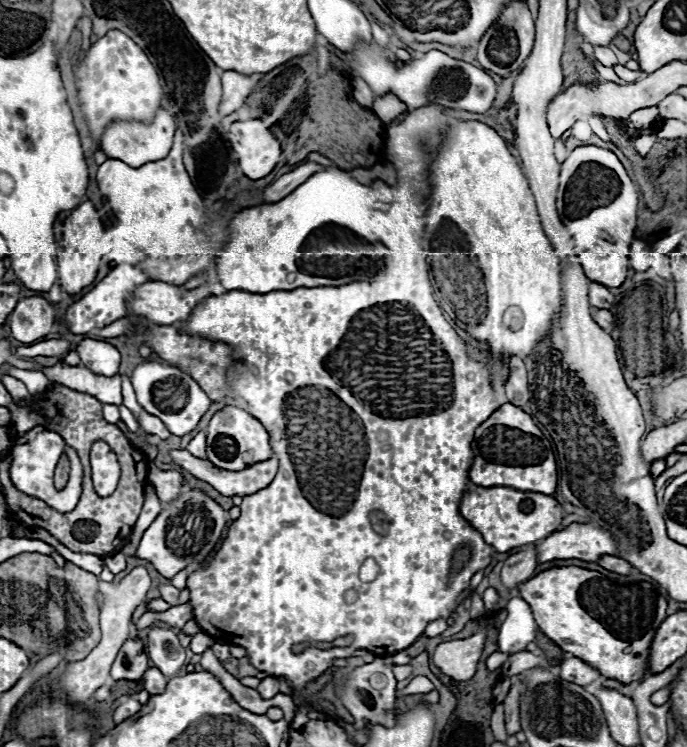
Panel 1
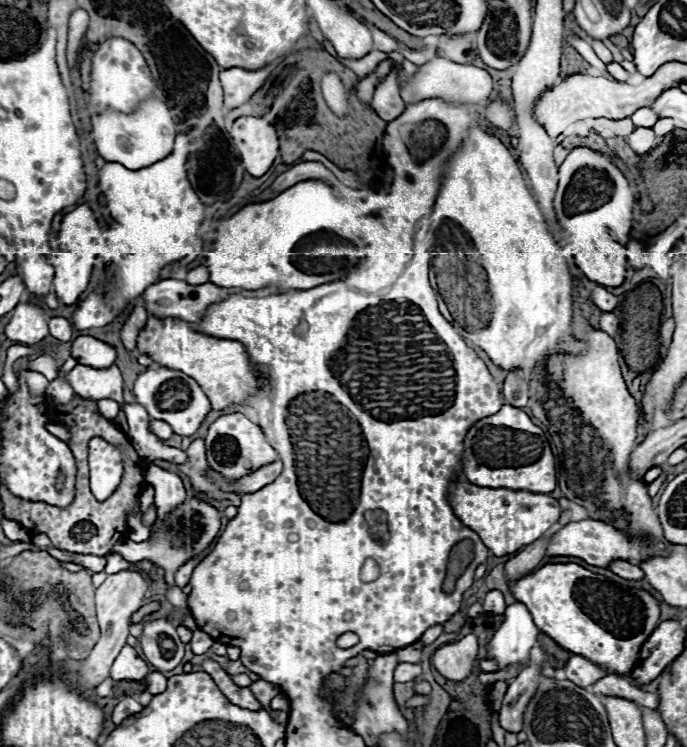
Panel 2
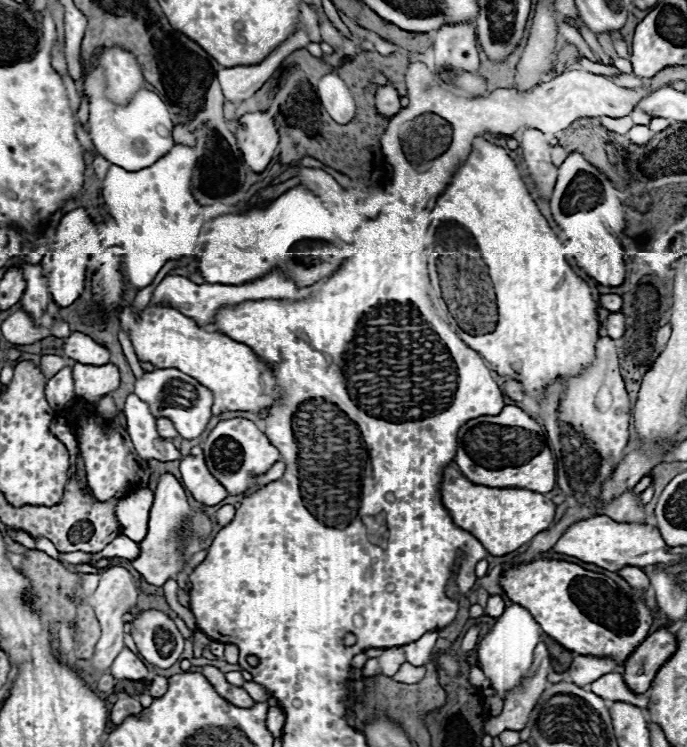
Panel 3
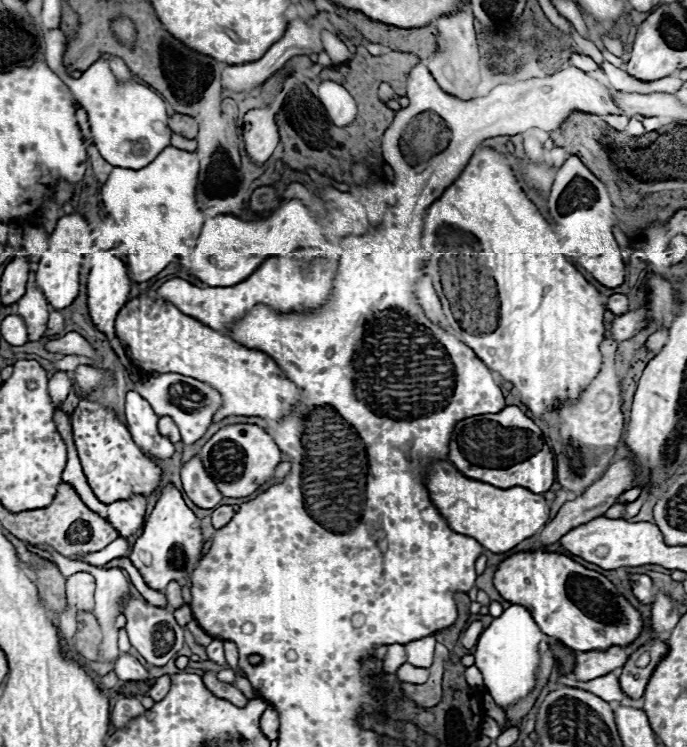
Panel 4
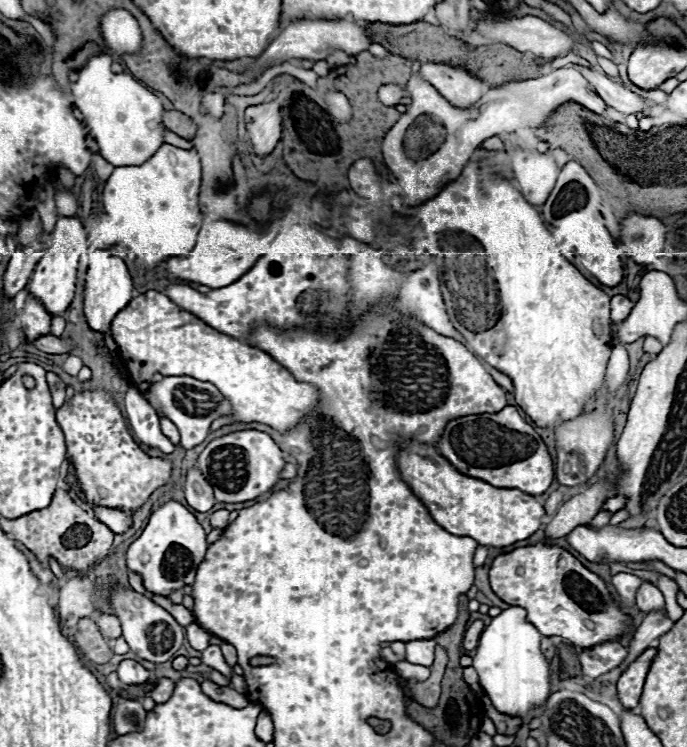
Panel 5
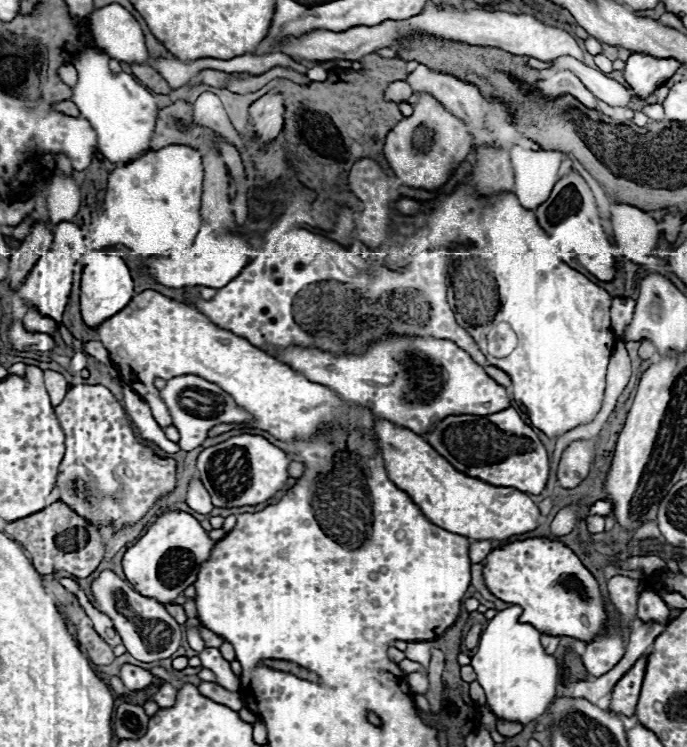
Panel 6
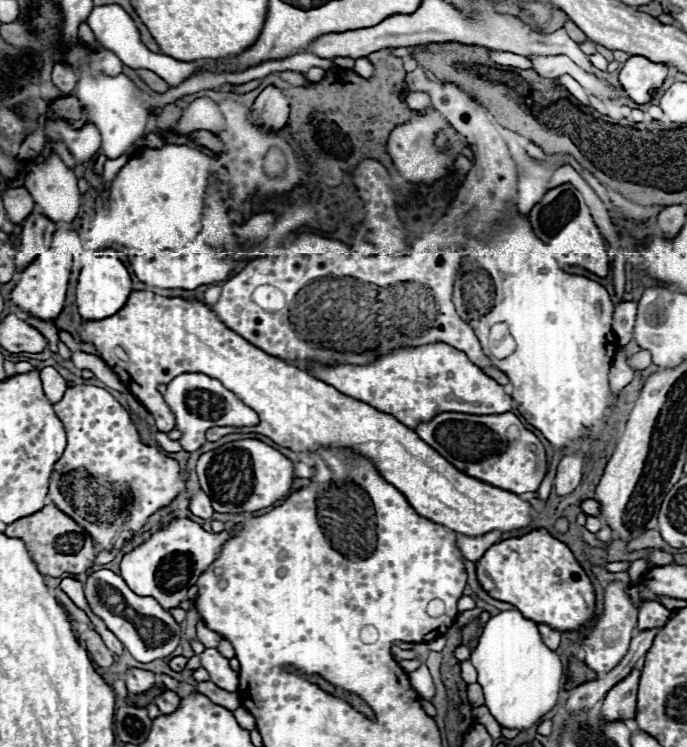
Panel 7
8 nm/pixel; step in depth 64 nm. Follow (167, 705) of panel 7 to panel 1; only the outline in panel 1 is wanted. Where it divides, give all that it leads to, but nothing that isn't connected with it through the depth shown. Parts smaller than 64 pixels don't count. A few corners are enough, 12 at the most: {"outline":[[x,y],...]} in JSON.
{"outline":[[148,668],[142,682],[150,696],[164,692],[168,680]]}

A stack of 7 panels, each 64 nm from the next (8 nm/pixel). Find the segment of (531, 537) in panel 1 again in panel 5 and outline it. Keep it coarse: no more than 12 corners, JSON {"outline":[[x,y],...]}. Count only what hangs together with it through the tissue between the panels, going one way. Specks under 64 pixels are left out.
{"outline":[[408,442],[402,478],[452,534],[508,548],[546,510],[518,488],[460,474]]}

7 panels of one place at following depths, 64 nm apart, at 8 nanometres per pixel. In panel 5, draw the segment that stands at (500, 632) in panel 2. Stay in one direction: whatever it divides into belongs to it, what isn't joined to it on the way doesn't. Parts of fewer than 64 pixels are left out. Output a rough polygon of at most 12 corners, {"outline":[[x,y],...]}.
{"outline":[[520,606],[480,634],[472,666],[498,712],[550,696],[542,634]]}

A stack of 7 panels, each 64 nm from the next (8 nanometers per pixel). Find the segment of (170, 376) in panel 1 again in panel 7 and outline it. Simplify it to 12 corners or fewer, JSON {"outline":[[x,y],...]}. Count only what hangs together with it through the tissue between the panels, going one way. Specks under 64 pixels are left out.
{"outline":[[176,376],[164,400],[182,450],[212,426],[256,426],[258,416],[218,380]]}

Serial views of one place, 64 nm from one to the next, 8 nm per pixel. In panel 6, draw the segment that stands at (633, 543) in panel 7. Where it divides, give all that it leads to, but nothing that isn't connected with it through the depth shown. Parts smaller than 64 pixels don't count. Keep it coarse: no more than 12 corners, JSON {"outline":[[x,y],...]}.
{"outline":[[646,522],[634,534],[634,540],[656,538],[662,534],[656,522]]}

